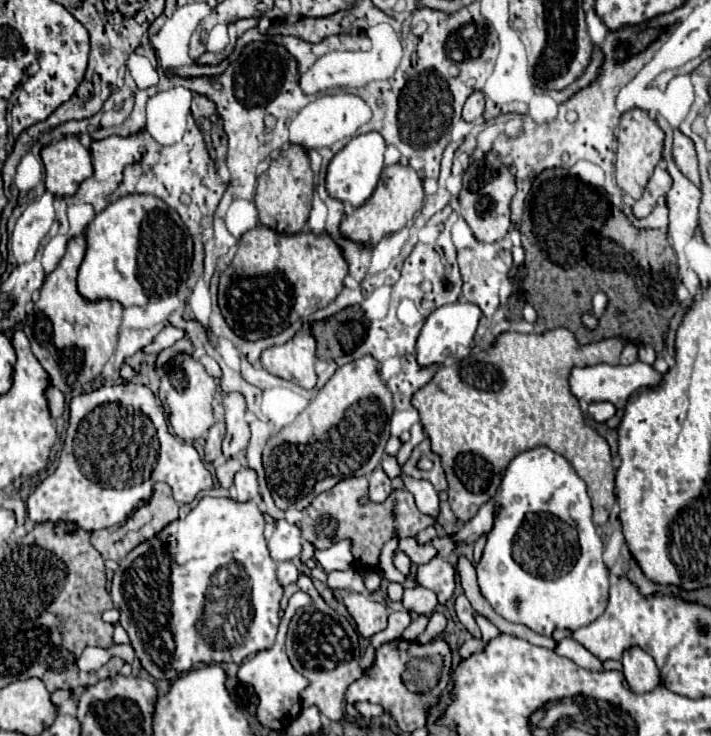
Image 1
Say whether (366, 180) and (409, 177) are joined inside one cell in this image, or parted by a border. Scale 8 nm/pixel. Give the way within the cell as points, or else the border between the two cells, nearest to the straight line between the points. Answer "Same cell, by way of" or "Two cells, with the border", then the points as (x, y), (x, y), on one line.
Two cells, with the border (352, 208), (361, 206), (371, 197), (379, 183), (384, 167)

